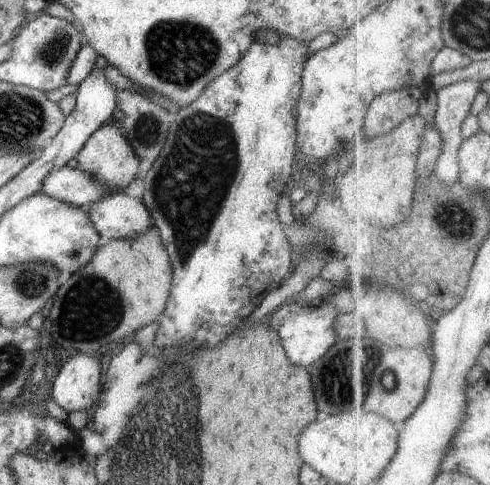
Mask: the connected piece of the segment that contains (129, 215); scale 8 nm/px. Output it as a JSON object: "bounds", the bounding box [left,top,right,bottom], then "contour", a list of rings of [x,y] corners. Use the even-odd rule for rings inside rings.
{"bounds":[87,192,154,240],"contour":[[[113,192],[87,208],[90,222],[104,240],[130,240],[141,237],[154,225],[142,198]]]}

